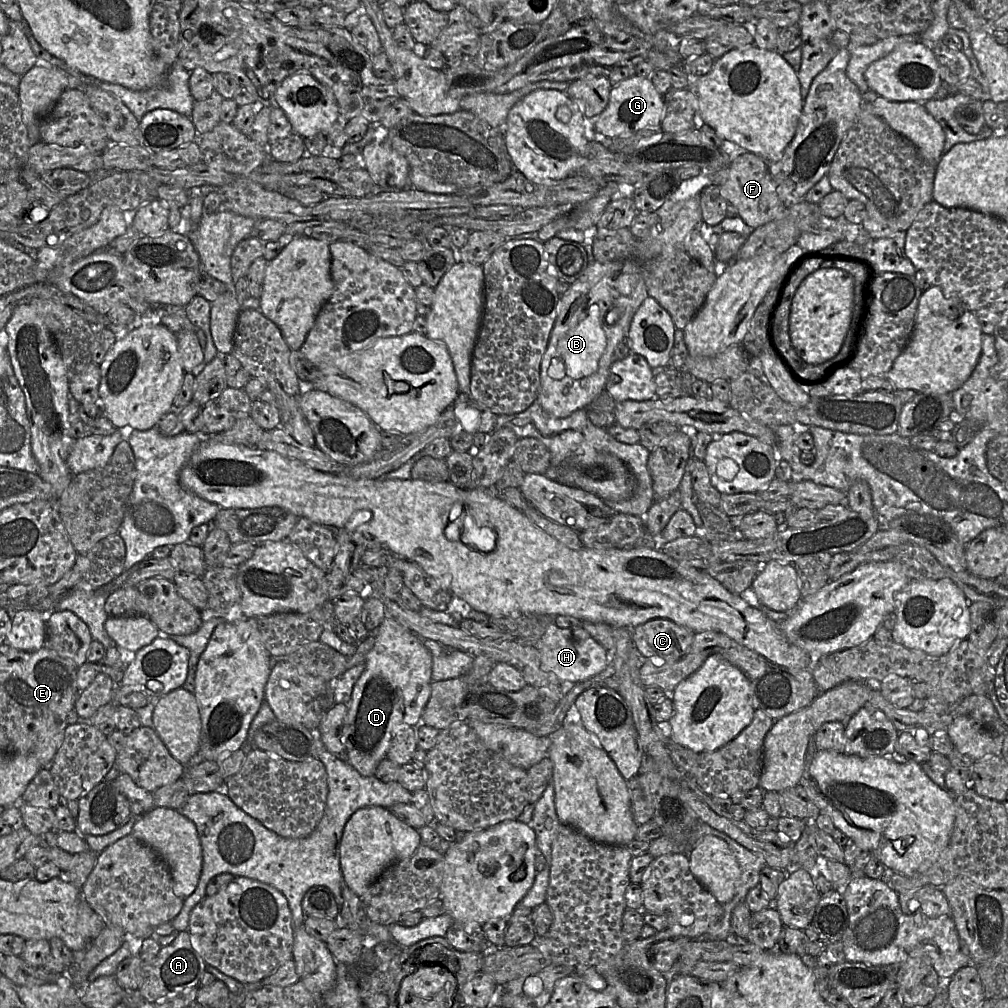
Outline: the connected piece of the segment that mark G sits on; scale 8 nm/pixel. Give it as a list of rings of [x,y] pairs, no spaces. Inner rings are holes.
[[[634,75],[612,87],[605,109],[594,123],[597,136],[604,139],[627,139],[645,129],[661,128],[664,112],[664,96],[658,92],[651,79]]]

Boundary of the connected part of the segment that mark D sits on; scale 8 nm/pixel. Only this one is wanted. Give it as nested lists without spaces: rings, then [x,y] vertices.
[[[387,615],[381,624],[371,631],[375,644],[365,660],[365,670],[354,685],[347,704],[344,725],[344,743],[348,763],[362,776],[374,776],[379,763],[386,758],[391,740],[404,727],[417,727],[431,694],[432,658],[423,639]]]

